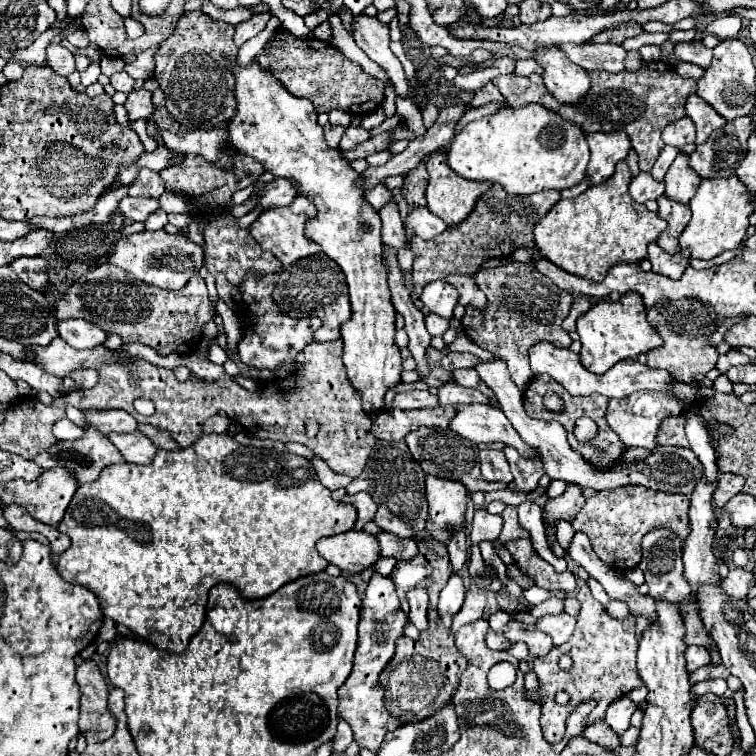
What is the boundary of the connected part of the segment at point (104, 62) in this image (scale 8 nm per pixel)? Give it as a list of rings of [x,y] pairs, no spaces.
[[[102,56],[100,66],[102,66],[102,74],[104,74],[104,76],[112,76],[114,72],[122,72],[122,70],[124,70],[122,58],[108,58],[108,56]]]

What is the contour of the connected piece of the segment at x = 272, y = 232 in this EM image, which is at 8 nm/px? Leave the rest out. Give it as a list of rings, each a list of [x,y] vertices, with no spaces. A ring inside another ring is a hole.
[[[298,196],[290,206],[282,206],[282,208],[270,208],[266,210],[264,214],[260,214],[260,218],[250,226],[250,232],[252,236],[256,238],[256,242],[262,246],[262,250],[270,250],[274,256],[278,256],[282,260],[284,266],[300,260],[300,258],[306,258],[306,256],[314,256],[314,254],[320,254],[322,248],[314,242],[310,242],[306,236],[304,236],[304,224],[314,218],[316,210],[314,210],[314,204],[304,198],[304,196]]]

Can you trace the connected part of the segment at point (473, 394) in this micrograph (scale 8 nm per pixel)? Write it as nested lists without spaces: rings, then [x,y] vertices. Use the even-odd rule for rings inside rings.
[[[446,382],[440,390],[438,390],[438,400],[440,406],[450,404],[450,406],[458,406],[458,404],[490,404],[490,400],[486,400],[486,396],[480,390],[470,390],[470,388],[462,388],[456,382]]]

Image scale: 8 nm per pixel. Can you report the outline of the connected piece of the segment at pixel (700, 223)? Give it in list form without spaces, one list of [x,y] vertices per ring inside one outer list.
[[[730,176],[728,180],[702,180],[696,196],[690,200],[690,210],[692,218],[680,234],[680,246],[688,248],[692,258],[698,260],[710,260],[724,250],[738,250],[748,230],[748,216],[754,212],[752,194],[738,180],[738,176]]]

